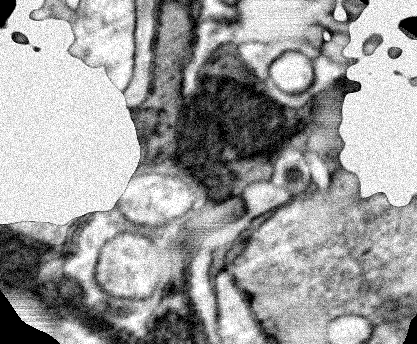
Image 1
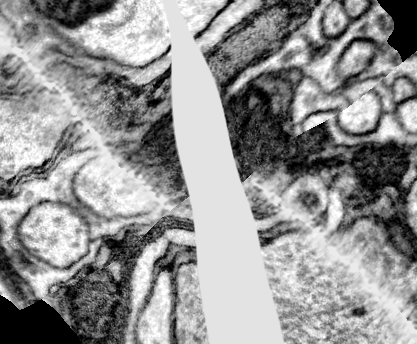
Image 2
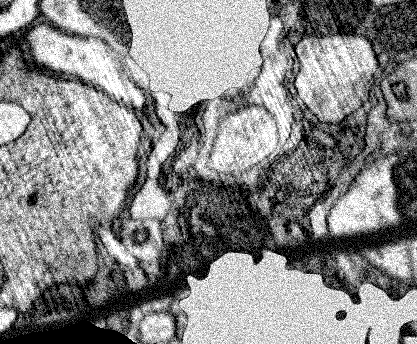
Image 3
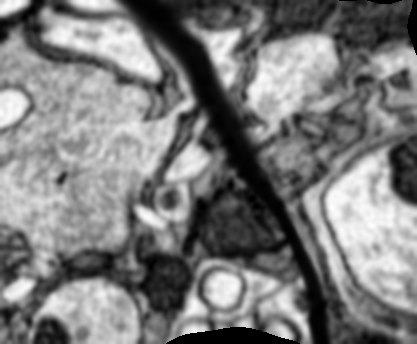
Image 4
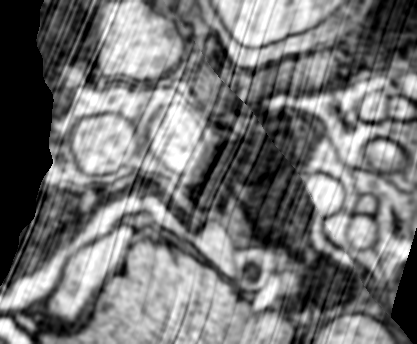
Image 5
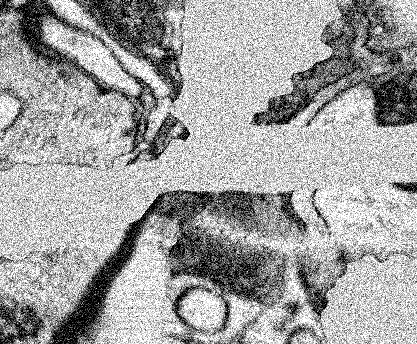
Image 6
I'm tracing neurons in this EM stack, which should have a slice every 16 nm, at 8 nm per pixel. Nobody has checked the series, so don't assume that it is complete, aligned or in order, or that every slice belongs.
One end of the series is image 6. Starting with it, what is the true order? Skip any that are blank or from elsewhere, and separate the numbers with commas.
6, 5, 1, 4, 2, 3

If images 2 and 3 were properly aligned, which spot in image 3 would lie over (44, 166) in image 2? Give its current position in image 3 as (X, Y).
(294, 87)

